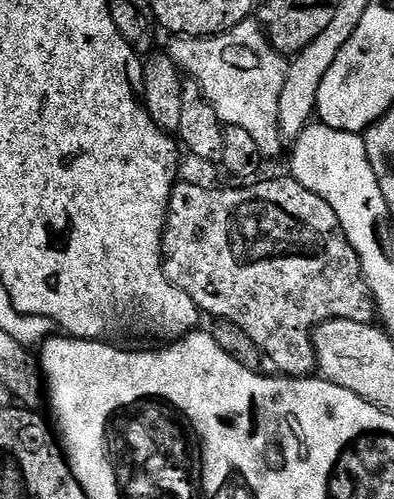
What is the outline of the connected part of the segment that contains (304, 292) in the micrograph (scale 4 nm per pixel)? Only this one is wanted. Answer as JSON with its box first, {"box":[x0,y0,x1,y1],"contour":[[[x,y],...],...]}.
{"box":[161,180,376,378],"contour":[[[261,180],[246,183],[244,186],[233,186],[224,192],[221,188],[204,188],[201,184],[178,183],[169,199],[169,213],[165,219],[165,237],[161,250],[165,262],[165,276],[176,286],[182,288],[193,299],[202,313],[210,312],[221,320],[230,320],[237,328],[242,328],[259,347],[265,351],[265,356],[277,368],[278,373],[289,378],[305,378],[314,371],[315,357],[311,333],[325,321],[345,320],[370,324],[376,317],[376,305],[363,275],[360,258],[351,246],[340,226],[340,220],[333,208],[311,190],[307,190],[299,181]]]}

